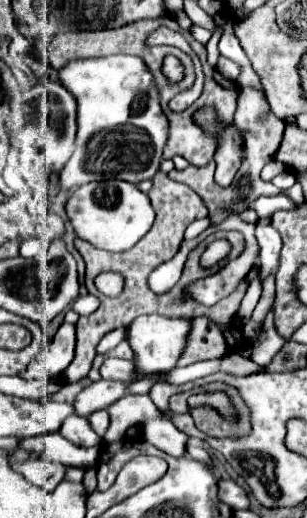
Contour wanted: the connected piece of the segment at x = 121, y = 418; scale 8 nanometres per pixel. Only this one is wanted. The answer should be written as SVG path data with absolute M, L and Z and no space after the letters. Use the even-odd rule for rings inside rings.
M124 395L122 399L118 399L118 403L112 403L108 407L108 415L110 415L110 427L104 435L104 443L122 437L126 433L126 429L132 425L142 425L144 433L146 433L146 441L152 443L154 447L158 447L170 455L186 453L186 435L176 429L172 431L172 421L168 417L164 417L164 413L148 399L148 395Z

